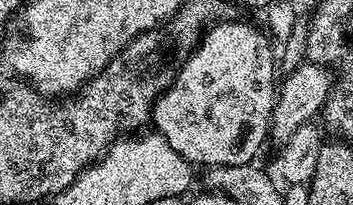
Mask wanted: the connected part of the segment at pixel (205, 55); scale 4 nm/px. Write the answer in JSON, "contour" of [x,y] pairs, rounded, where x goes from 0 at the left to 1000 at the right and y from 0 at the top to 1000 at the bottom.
{"contour":[[[635,102],[592,122],[564,224],[501,337],[496,400],[442,493],[425,580],[439,649],[467,668],[482,717],[555,820],[714,790],[748,673],[754,693],[762,668],[771,517],[782,502],[788,454],[788,361],[785,380],[779,361],[788,322],[779,298],[771,307],[762,171],[703,107]]]}

